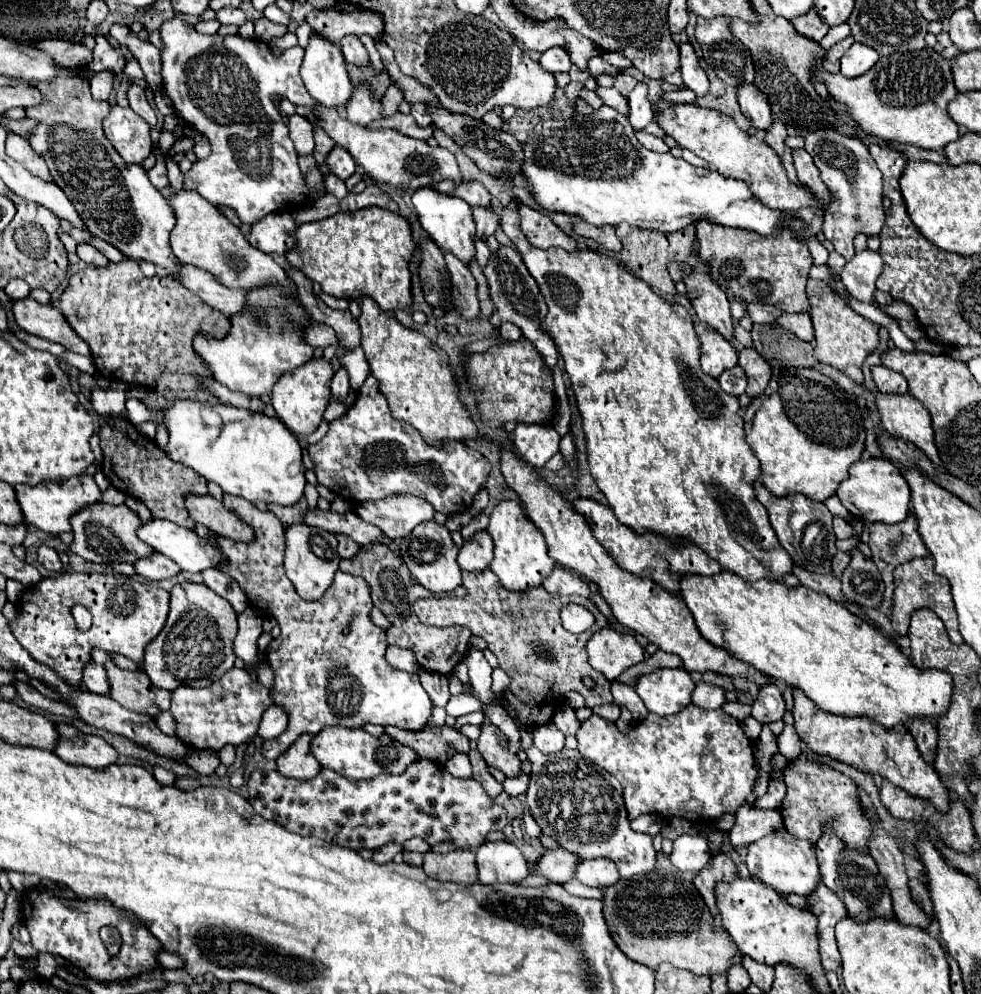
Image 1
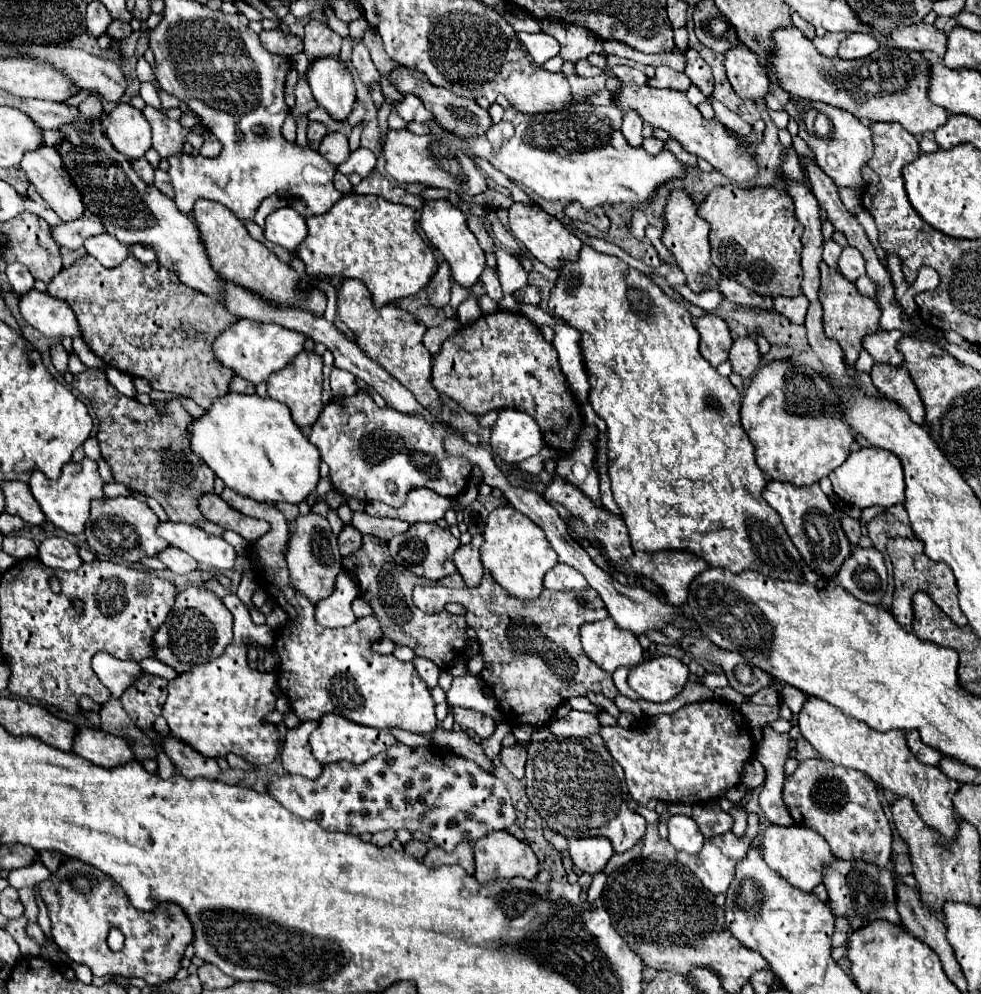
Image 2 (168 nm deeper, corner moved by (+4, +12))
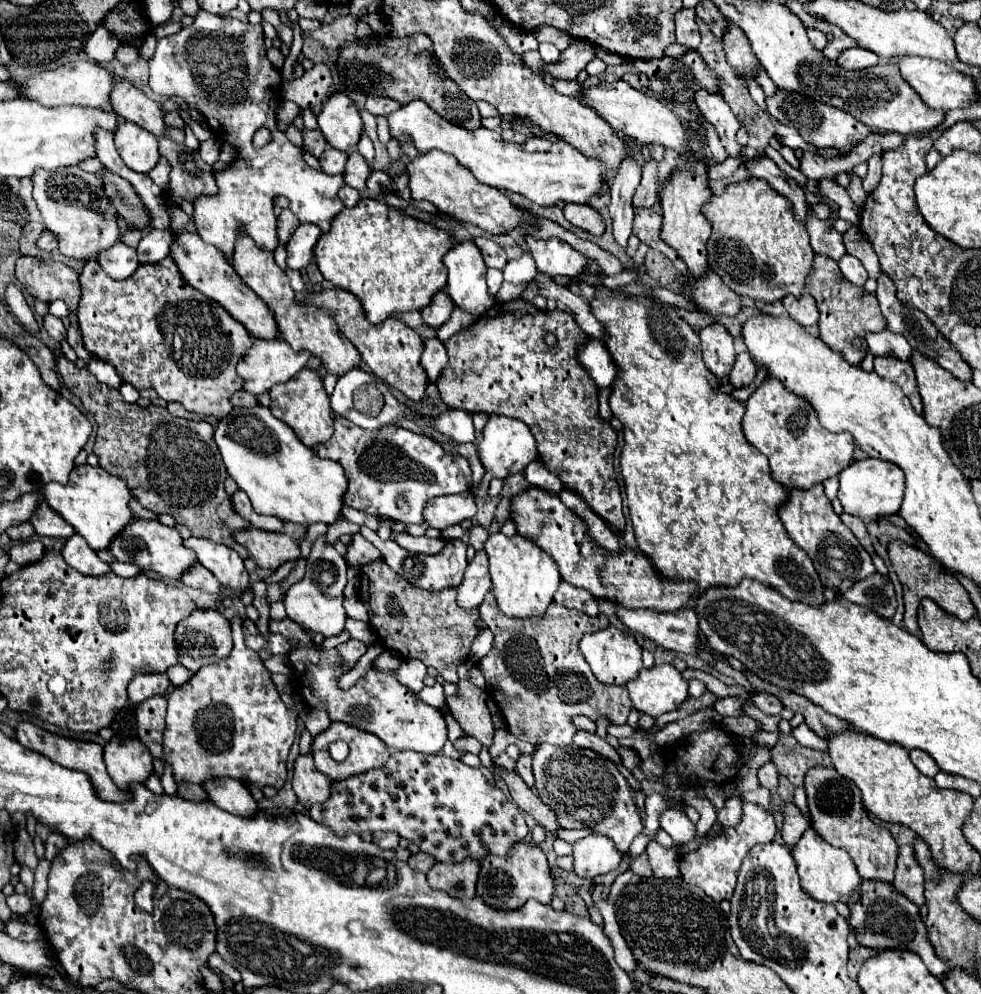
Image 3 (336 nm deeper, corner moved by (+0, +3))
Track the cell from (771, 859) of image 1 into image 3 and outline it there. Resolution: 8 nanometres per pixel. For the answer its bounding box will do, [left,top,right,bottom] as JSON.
[791,828,861,904]

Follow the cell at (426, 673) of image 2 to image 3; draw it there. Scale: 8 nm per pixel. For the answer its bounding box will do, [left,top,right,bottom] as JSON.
[397,658,427,692]

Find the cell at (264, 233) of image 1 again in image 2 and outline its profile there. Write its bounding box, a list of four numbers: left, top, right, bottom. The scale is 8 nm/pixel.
[265,207,307,253]

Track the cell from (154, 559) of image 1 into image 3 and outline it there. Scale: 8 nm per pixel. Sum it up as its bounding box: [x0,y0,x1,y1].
[181,562,221,596]

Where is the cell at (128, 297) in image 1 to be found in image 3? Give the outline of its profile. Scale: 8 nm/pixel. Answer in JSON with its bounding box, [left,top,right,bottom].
[77,258,251,418]

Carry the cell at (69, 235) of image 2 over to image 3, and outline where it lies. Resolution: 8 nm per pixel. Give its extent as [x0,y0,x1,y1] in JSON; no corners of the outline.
[37,230,57,252]

